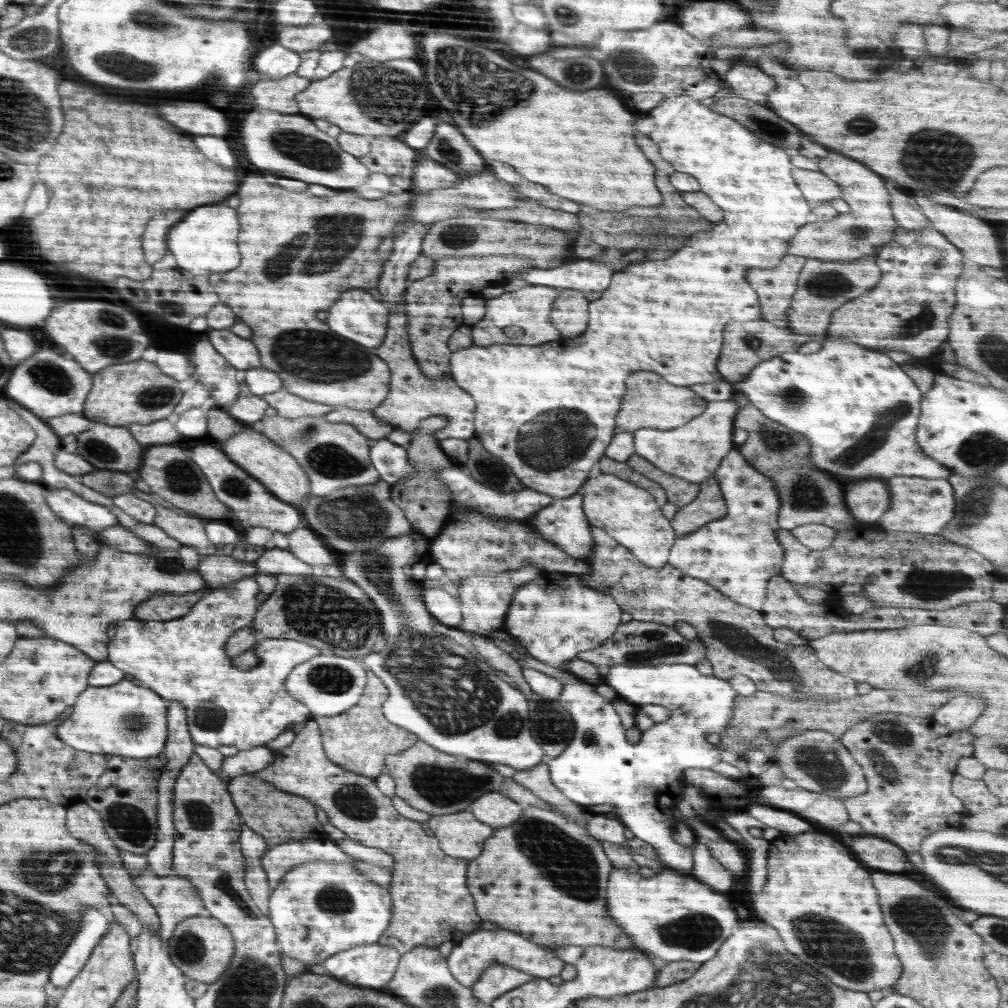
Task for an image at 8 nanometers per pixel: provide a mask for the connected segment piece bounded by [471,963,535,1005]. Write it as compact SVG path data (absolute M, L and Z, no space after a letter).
M492 963L480 973L480 978L472 984L471 989L477 999L490 1005L496 997L534 979L535 976L512 965Z

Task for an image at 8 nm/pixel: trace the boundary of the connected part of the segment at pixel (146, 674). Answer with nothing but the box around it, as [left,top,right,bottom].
[109,576,321,751]

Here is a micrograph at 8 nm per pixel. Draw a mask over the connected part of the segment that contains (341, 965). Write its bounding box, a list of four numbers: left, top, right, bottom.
[322,944,400,991]

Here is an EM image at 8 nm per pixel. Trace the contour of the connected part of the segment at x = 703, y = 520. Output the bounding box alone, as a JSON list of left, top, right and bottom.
[670,475,727,537]

